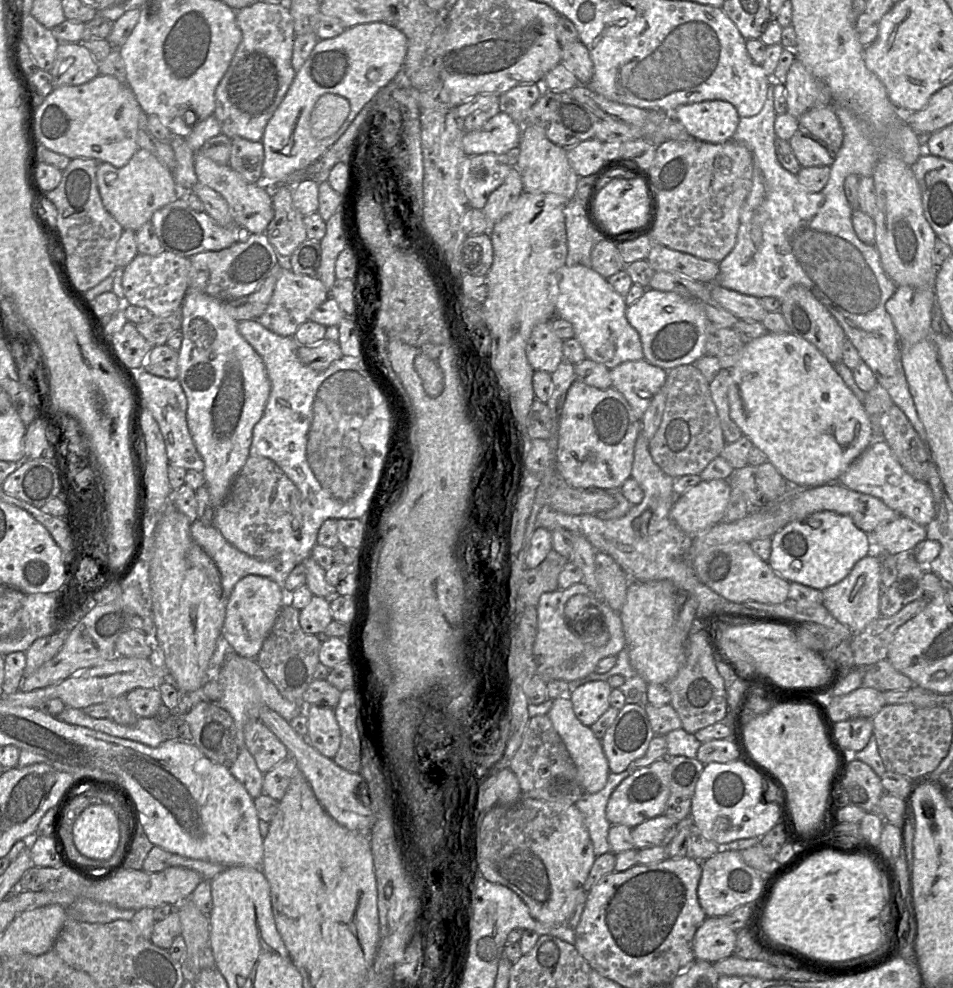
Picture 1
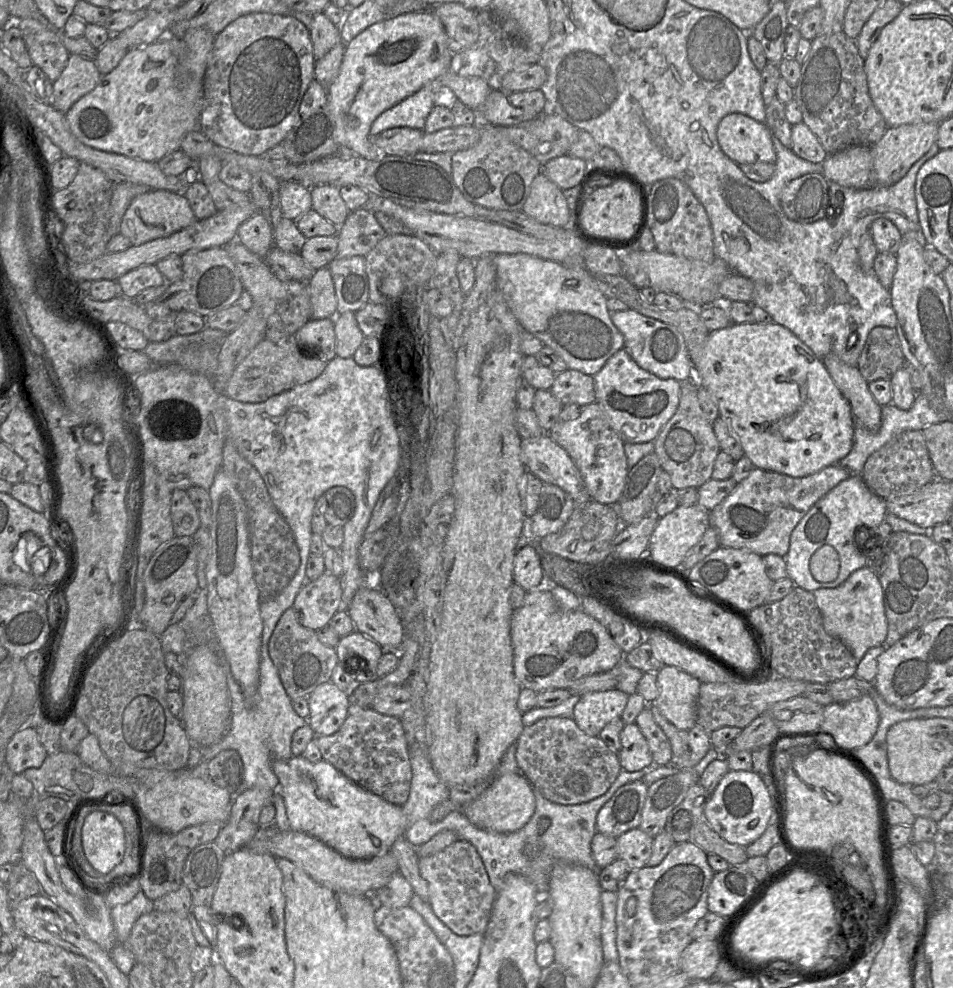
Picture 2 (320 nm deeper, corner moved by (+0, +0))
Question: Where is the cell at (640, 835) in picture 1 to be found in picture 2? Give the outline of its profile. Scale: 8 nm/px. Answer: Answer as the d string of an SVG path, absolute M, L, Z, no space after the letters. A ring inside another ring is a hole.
M634 828L617 837L616 840L618 859L624 860L630 871L646 866L652 854L652 837L639 828Z

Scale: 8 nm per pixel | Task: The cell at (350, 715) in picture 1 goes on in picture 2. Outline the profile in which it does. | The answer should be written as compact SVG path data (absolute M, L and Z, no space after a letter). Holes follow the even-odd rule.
M352 708L341 728L333 735L314 735L322 759L348 779L387 802L403 806L408 799L412 769L408 743L400 719L371 708Z

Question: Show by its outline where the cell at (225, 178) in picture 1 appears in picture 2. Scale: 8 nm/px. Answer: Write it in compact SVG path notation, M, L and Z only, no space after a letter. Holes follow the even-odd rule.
M257 212L239 226L237 241L265 259L274 245L274 228L263 213Z

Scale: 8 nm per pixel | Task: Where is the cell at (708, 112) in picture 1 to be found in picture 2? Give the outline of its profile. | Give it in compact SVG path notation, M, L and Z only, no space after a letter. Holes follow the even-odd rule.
M737 112L723 117L717 128L721 150L738 165L775 163L772 134L765 123Z

